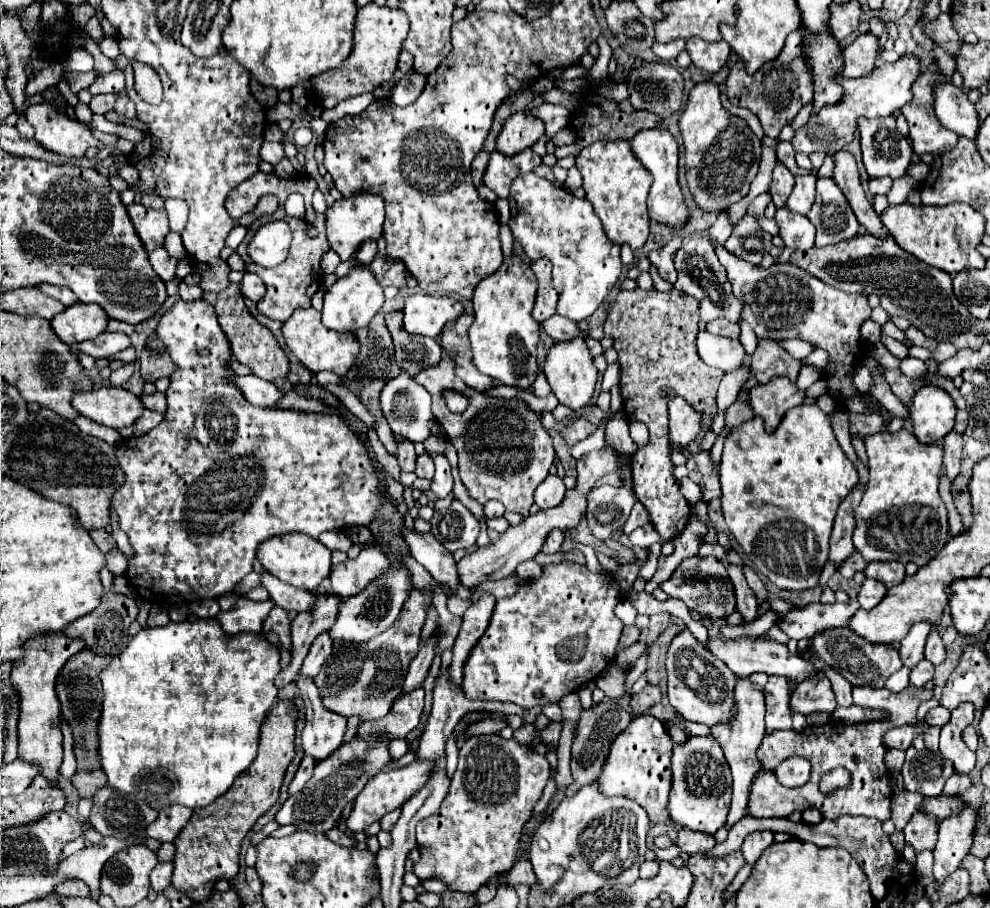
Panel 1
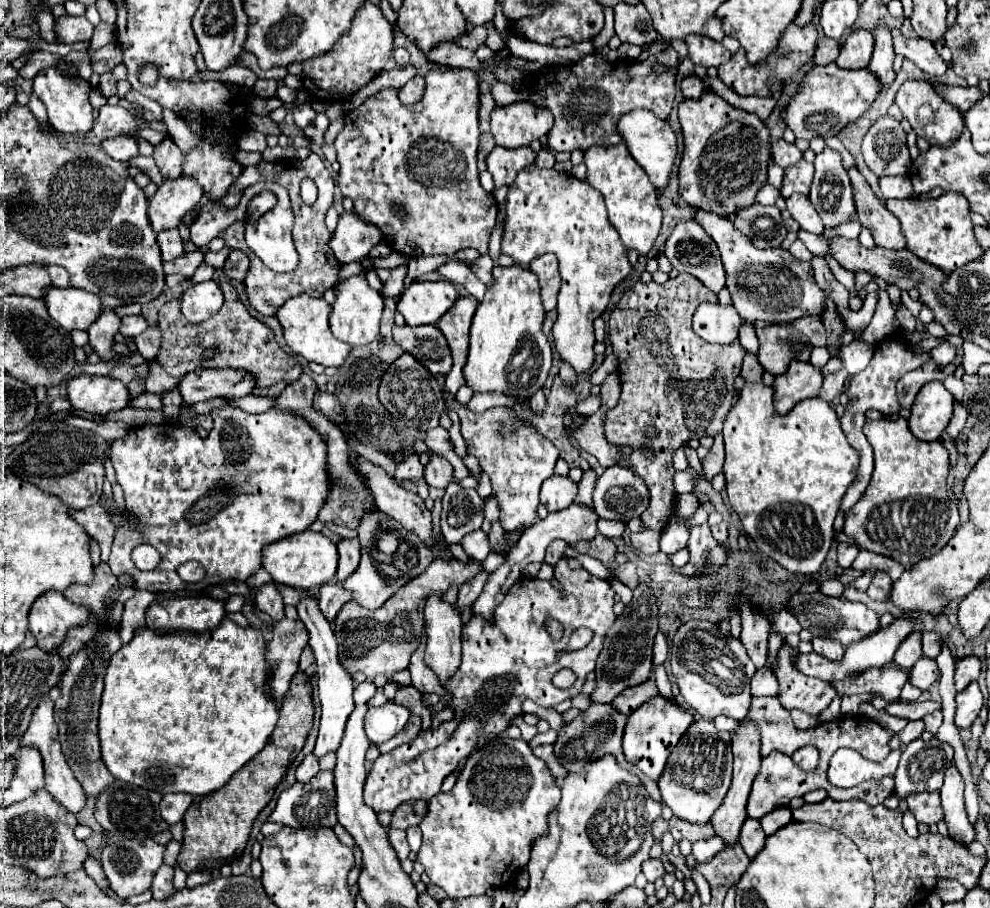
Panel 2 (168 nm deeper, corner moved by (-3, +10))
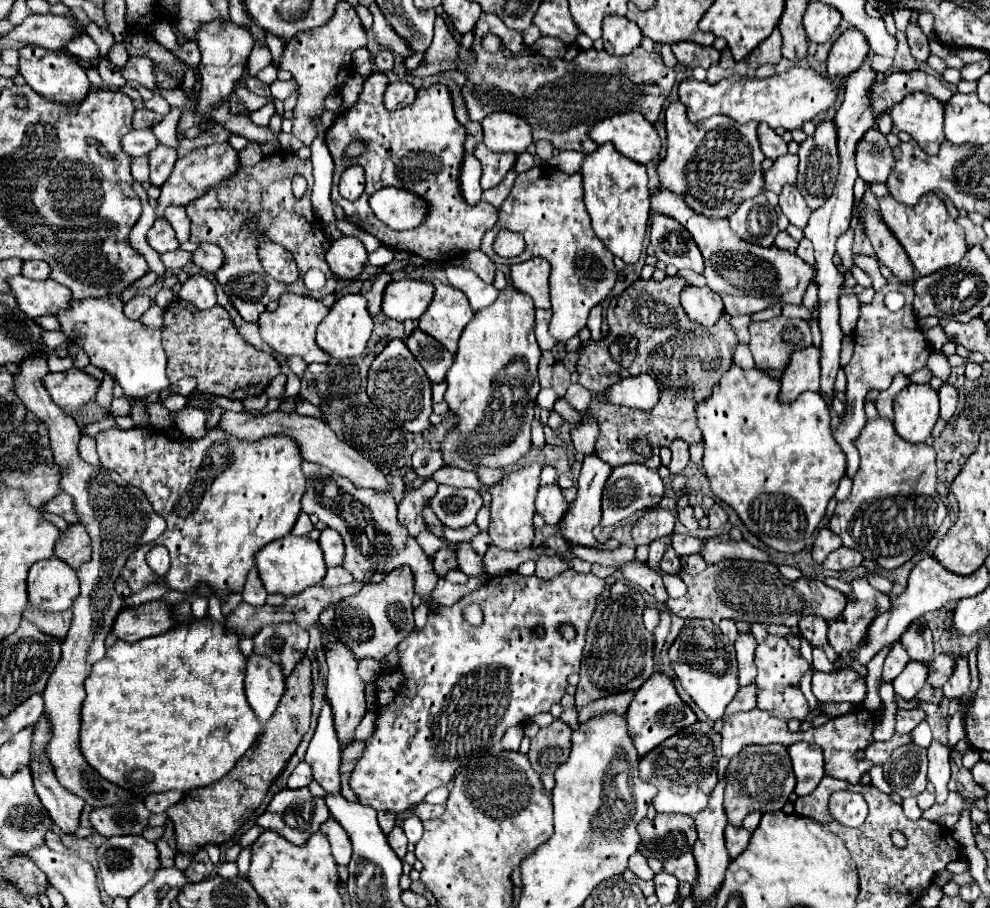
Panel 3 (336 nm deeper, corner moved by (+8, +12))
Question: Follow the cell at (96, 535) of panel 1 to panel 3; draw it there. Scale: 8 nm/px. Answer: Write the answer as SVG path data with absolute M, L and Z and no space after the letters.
M60 492L54 500L48 500L48 502L44 504L44 510L62 516L62 518L68 520L68 522L78 522L78 516L76 516L76 512L74 512L72 498L70 498L68 494L64 494L64 492Z

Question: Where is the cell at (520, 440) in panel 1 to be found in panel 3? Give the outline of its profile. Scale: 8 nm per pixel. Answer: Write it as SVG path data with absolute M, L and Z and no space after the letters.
M530 464L526 466L526 470L520 472L508 472L506 478L490 488L492 494L492 522L490 522L490 538L494 542L496 548L506 548L506 550L524 550L530 548L534 542L534 524L532 524L532 516L534 516L534 500L540 488L540 466L538 464Z

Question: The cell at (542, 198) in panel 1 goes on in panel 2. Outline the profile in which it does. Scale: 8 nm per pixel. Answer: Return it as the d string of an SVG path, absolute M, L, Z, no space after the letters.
M535 164L527 166L517 174L515 182L509 186L507 194L507 216L505 216L505 234L503 234L503 254L509 254L517 264L529 264L533 258L543 256L545 252L553 252L559 260L561 272L561 294L557 302L557 320L553 324L553 344L563 362L569 362L577 376L587 372L595 362L595 336L593 336L593 320L603 314L607 308L609 296L613 288L631 272L631 264L627 262L627 248L621 246L621 238L617 238L617 230L609 226L607 210L601 194L589 186L585 180L577 180L571 174L559 174L555 170L539 168Z

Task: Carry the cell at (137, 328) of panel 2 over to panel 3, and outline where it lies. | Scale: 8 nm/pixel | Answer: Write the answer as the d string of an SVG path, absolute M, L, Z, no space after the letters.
M134 296L126 306L124 306L124 314L130 318L130 320L138 320L148 308L150 308L150 298L148 296Z

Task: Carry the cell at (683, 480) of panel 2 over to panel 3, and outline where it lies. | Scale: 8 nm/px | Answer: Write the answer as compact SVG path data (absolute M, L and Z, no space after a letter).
M626 464L614 468L610 474L606 488L604 488L604 498L602 498L602 526L612 526L620 520L630 518L636 512L644 512L648 508L656 508L662 500L664 494L664 482L658 476L656 470L646 468L644 464Z

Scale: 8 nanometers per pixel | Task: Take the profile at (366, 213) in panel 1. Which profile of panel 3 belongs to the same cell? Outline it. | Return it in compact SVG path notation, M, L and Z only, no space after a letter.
M342 236L326 252L326 262L338 280L358 280L366 264L366 248L358 238Z

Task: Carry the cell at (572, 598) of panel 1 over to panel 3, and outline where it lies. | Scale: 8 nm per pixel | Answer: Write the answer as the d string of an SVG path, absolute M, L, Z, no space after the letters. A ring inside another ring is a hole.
M568 570L550 582L510 572L488 578L486 584L462 596L454 606L438 606L438 612L428 612L426 626L414 630L398 644L398 666L394 670L382 670L376 678L376 730L370 740L364 740L366 748L356 760L348 782L360 804L398 814L422 802L430 790L448 786L458 768L472 756L490 752L508 728L524 726L532 716L550 712L552 704L558 704L566 694L568 676L580 670L586 628L596 608L594 598L604 586L606 582L602 578L576 570ZM472 602L480 604L484 612L484 622L478 628L468 626L462 618L464 606ZM560 624L572 624L576 628L576 638L572 642L560 636ZM532 626L542 626L546 634L542 638L532 636Z

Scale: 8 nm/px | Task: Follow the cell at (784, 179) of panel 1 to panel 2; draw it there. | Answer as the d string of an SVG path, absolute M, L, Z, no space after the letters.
M779 140L773 144L773 160L781 168L789 168L801 160L801 150L797 150L793 144L787 144L785 140Z

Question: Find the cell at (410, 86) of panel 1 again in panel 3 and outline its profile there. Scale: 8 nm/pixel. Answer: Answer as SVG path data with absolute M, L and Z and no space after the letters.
M398 80L388 84L386 94L384 94L384 104L388 110L400 110L404 106L410 106L416 98L416 90L410 82L406 80Z

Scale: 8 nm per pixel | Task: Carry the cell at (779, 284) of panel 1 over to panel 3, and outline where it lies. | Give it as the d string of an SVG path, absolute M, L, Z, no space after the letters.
M658 188L652 196L652 210L664 216L670 216L678 220L694 238L698 244L702 256L704 256L704 278L708 286L720 294L724 302L724 310L730 316L742 316L752 310L750 298L770 298L770 302L780 300L786 304L800 304L802 296L806 292L808 282L812 280L812 266L802 262L794 252L778 250L776 246L764 248L760 244L750 244L742 238L738 238L726 218L706 218L698 212L694 212L678 194Z

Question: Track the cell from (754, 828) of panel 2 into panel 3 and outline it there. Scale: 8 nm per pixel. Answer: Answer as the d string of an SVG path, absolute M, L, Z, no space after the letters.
M726 826L726 830L724 830L724 838L726 838L726 848L728 848L728 854L730 854L730 858L736 858L736 856L740 856L740 852L742 850L746 850L746 846L750 844L750 832L748 830L744 830L742 826Z

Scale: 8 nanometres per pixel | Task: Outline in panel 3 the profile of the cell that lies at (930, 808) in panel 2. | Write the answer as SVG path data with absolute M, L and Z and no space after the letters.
M928 784L926 790L916 796L916 800L918 800L920 810L928 810L934 804L934 788L932 788L932 784Z

